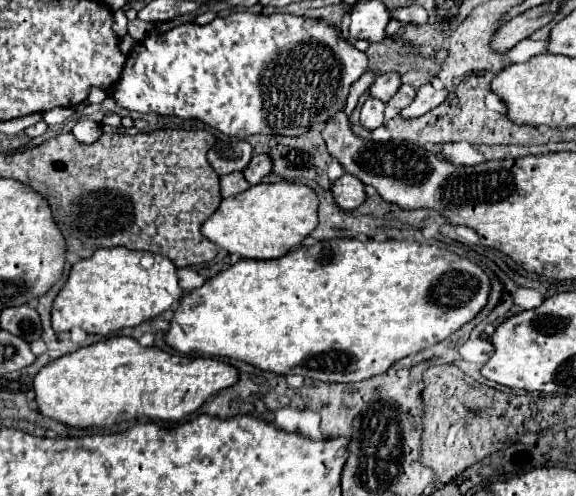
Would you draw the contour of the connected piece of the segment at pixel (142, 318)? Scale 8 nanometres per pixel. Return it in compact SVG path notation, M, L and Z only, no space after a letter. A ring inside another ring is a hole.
M114 246L72 264L66 284L52 302L52 328L56 332L82 328L88 334L106 336L124 326L138 326L174 306L184 294L178 286L176 266L166 256L154 254L154 264L142 268L140 258L140 250Z

